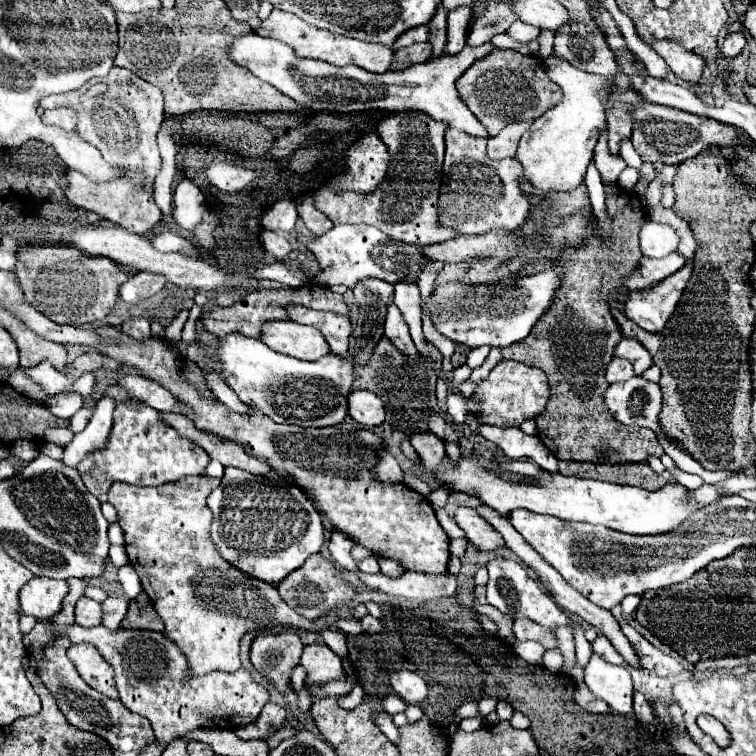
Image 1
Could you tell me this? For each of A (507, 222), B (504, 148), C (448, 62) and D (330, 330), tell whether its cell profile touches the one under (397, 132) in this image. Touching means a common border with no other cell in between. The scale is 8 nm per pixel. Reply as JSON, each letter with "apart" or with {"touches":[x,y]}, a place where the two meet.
{"A":{"touches":[440,188]},"B":"apart","C":{"touches":[420,111]},"D":"apart"}

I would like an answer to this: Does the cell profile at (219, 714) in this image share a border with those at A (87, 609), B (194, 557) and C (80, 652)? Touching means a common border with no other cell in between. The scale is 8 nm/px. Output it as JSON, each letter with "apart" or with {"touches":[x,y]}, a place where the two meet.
{"A":{"touches":[87,627]},"B":{"touches":[178,647]},"C":{"touches":[105,660]}}

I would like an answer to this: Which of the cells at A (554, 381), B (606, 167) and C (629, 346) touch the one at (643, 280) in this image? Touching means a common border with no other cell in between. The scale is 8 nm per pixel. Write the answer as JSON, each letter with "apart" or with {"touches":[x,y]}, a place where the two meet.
{"A":{"touches":[633,270]},"B":"apart","C":"apart"}

